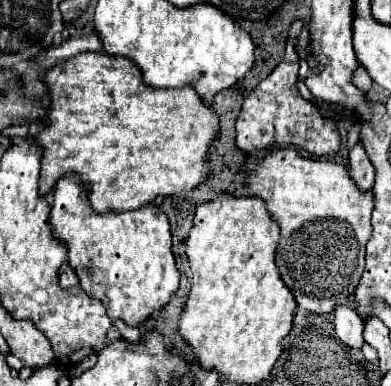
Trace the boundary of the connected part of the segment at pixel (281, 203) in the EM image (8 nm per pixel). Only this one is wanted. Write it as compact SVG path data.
M285 147L285 149L275 149L271 151L263 163L259 163L255 167L255 171L249 171L249 179L247 179L247 187L251 187L251 195L257 195L257 197L263 197L263 201L267 201L269 205L269 213L271 217L275 217L275 221L281 225L281 239L279 239L279 249L277 249L277 265L279 265L279 271L283 273L283 281L287 283L287 287L295 293L295 299L297 299L297 305L311 311L311 313L317 313L317 315L327 315L327 313L333 313L337 305L341 305L355 289L355 285L359 283L359 277L363 273L363 267L365 267L365 245L367 241L371 239L371 211L373 211L373 205L375 205L375 193L373 189L369 191L361 191L357 185L355 185L355 179L349 175L349 167L347 165L341 165L341 163L333 163L333 161L313 161L313 159L307 159L303 157L299 151L295 151L293 147Z

